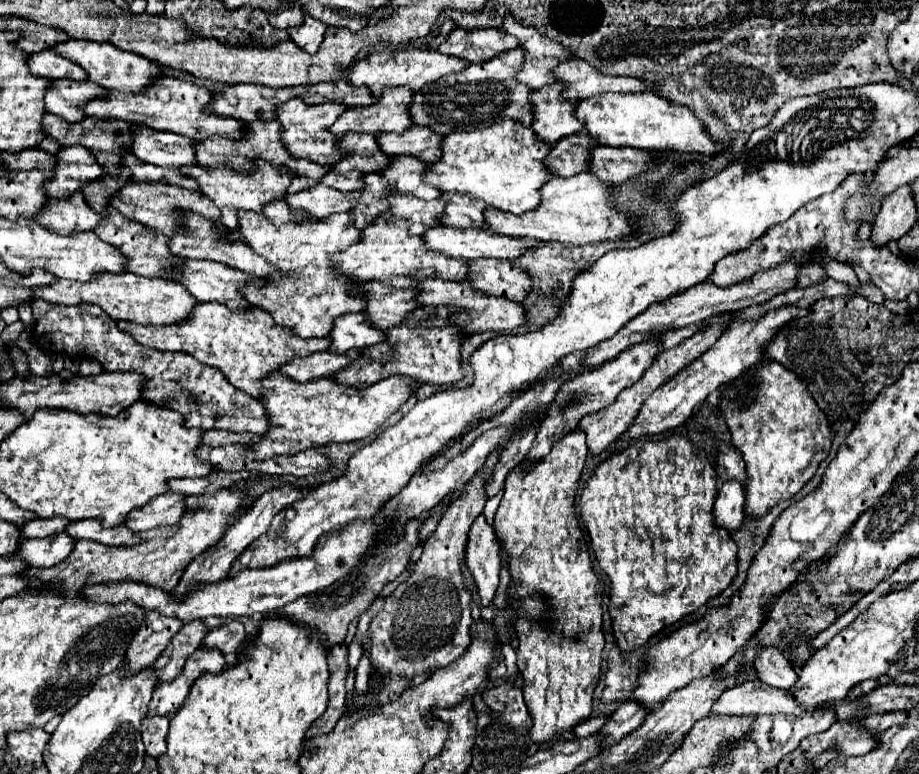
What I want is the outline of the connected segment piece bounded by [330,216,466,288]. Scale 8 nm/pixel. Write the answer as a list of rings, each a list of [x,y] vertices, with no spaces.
[[[380,216],[374,220],[370,226],[362,230],[362,240],[358,244],[352,244],[346,248],[346,252],[330,254],[330,264],[334,268],[348,276],[350,280],[360,280],[360,282],[370,282],[378,280],[388,286],[400,286],[400,288],[414,288],[416,282],[410,278],[414,270],[432,268],[438,272],[440,278],[448,280],[464,280],[466,278],[466,262],[454,260],[442,254],[424,248],[424,242],[420,236],[410,236],[408,234],[408,224],[406,220],[390,218],[390,216]]]

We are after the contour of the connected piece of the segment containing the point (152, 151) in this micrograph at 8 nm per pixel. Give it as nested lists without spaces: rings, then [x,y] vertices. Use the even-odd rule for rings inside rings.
[[[132,126],[130,152],[142,162],[156,166],[186,166],[194,164],[192,140],[174,132],[154,132],[152,128]]]

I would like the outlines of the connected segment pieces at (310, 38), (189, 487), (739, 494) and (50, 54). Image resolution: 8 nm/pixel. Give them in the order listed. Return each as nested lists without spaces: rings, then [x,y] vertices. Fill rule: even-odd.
[[[306,16],[304,18],[304,24],[302,26],[296,26],[296,28],[288,28],[288,34],[290,38],[306,52],[314,54],[324,38],[324,32],[326,32],[326,24],[322,24],[320,20],[314,20],[312,16]]]
[[[210,474],[210,476],[204,476],[204,478],[180,478],[180,480],[168,480],[166,486],[170,492],[176,492],[176,494],[202,494],[204,488],[212,482],[212,480],[218,480],[218,474]]]
[[[728,480],[718,490],[718,498],[714,504],[714,516],[718,526],[726,528],[728,532],[734,532],[742,526],[746,514],[744,514],[744,488],[738,484],[738,480]]]
[[[54,50],[30,54],[28,68],[32,76],[40,76],[40,78],[70,78],[78,82],[86,80],[86,72],[78,64],[62,58]]]

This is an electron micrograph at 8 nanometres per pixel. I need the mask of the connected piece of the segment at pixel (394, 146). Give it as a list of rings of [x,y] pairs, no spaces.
[[[410,126],[402,134],[378,132],[376,140],[382,152],[386,152],[388,156],[408,154],[408,156],[418,156],[418,160],[424,160],[424,162],[434,162],[440,158],[442,136],[422,126]]]

